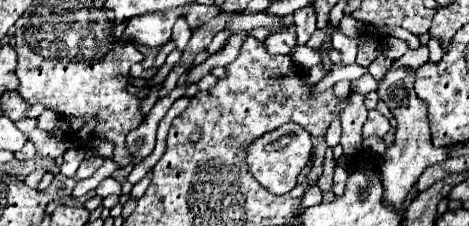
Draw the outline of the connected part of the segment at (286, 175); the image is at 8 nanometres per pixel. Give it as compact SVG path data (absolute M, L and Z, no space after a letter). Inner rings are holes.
M285 123L281 127L277 127L275 131L269 131L267 135L261 135L259 139L255 139L253 143L247 145L245 149L245 163L249 167L249 171L253 173L253 177L269 191L269 193L275 193L275 195L283 195L287 191L291 191L295 185L297 185L297 175L299 171L305 167L305 163L309 161L309 155L311 155L311 135L307 135L307 131L303 131L301 127L297 127L297 123ZM283 133L295 133L297 139L285 147L283 151L277 151L277 153L265 153L265 145L269 141L275 141L277 137L281 137Z

